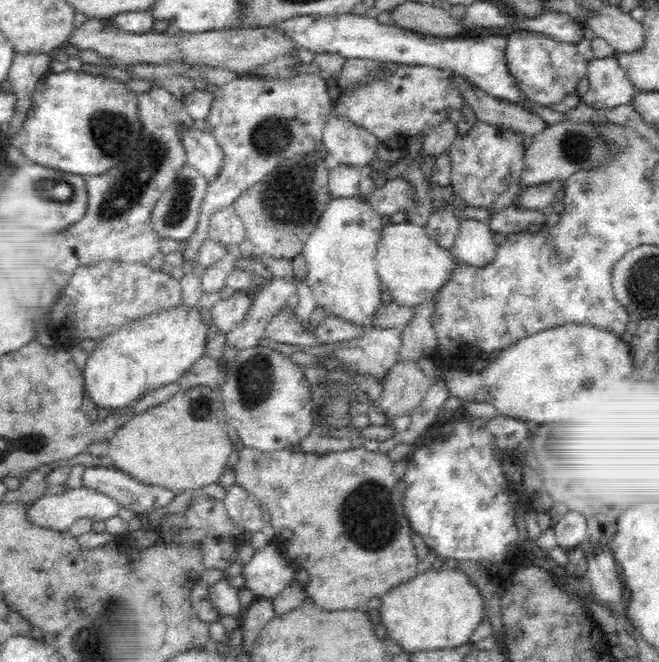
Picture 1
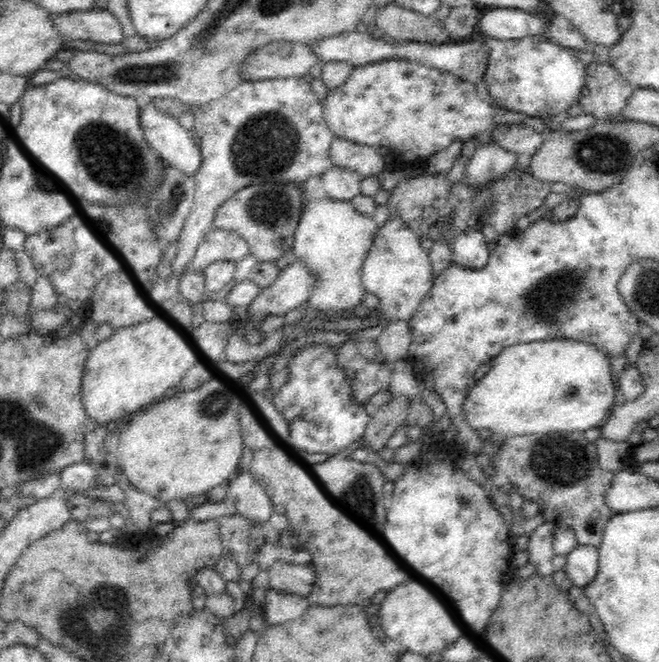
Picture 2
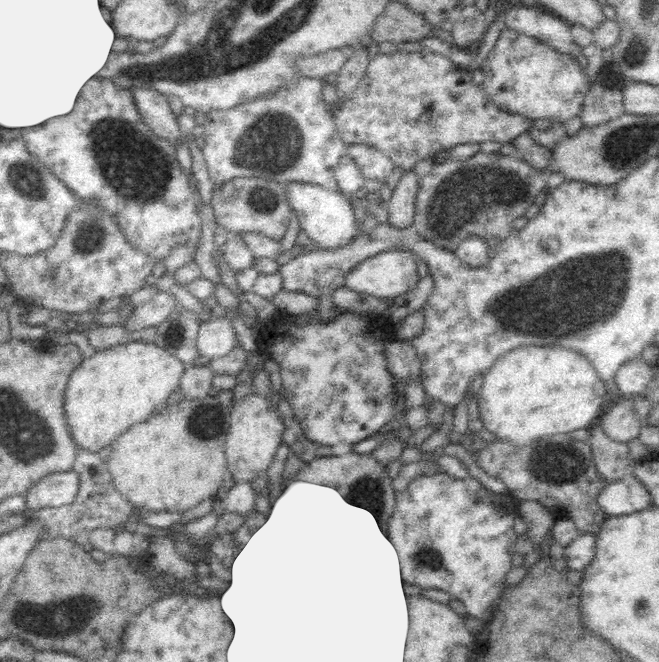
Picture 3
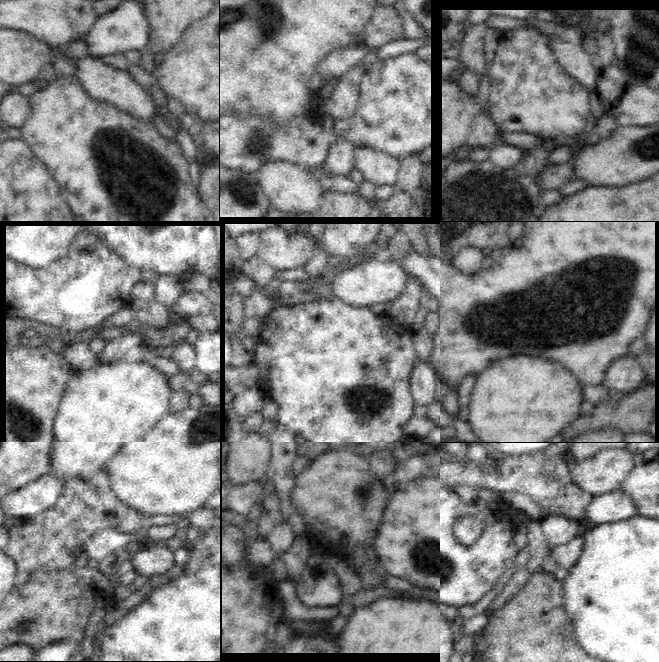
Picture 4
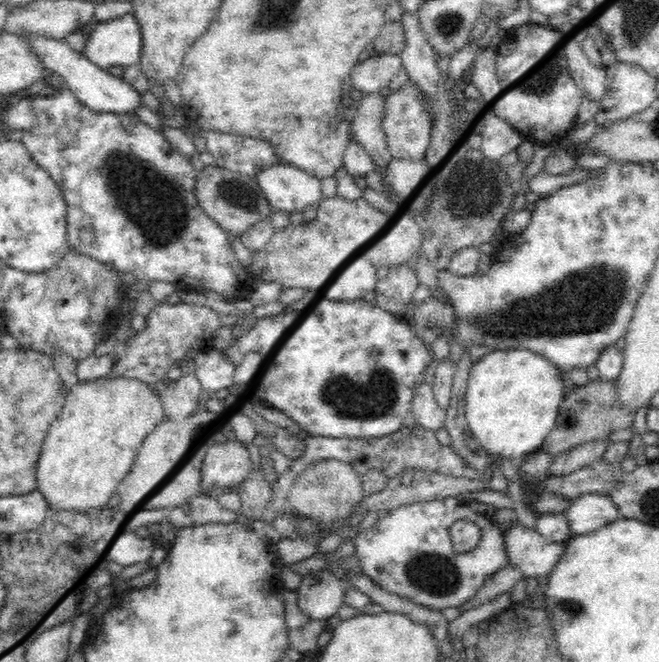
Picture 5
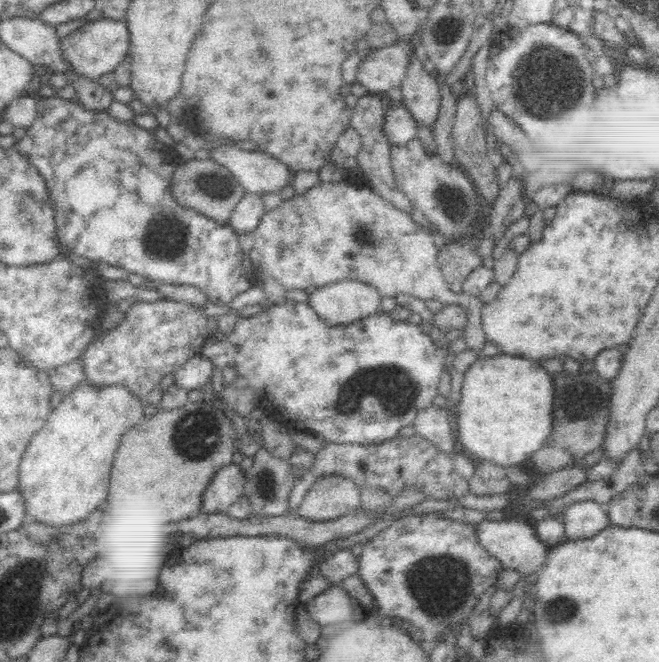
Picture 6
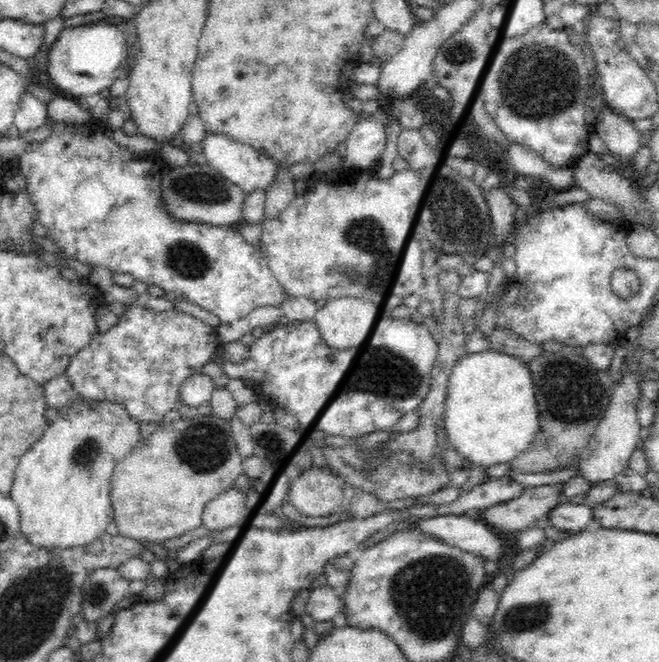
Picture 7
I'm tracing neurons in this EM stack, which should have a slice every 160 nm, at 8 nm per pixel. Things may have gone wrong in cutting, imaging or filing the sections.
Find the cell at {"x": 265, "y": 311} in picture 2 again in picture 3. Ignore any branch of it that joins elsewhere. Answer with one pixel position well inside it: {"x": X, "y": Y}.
{"x": 602, "y": 268}

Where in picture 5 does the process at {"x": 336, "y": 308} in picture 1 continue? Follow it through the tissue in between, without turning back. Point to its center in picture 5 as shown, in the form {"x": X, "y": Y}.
{"x": 287, "y": 189}

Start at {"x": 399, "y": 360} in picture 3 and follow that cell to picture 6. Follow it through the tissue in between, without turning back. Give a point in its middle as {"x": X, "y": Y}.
{"x": 433, "y": 424}

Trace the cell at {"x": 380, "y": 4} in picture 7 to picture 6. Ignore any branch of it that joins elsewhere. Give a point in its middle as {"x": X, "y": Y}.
{"x": 401, "y": 13}

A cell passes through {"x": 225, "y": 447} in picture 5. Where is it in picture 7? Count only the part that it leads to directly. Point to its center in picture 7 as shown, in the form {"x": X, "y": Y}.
{"x": 224, "y": 513}

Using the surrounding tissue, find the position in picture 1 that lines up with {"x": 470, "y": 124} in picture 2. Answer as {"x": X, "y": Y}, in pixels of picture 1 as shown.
{"x": 474, "y": 120}

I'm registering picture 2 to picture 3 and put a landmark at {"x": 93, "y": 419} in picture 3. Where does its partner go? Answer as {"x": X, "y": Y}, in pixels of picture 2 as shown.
{"x": 98, "y": 414}

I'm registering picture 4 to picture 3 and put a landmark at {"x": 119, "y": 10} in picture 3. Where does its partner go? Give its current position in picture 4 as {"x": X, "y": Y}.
{"x": 118, "y": 10}

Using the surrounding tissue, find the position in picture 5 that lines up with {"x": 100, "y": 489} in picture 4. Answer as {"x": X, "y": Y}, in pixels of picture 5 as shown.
{"x": 109, "y": 499}

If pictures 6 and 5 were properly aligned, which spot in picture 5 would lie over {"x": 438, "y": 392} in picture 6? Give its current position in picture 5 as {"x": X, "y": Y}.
{"x": 433, "y": 387}

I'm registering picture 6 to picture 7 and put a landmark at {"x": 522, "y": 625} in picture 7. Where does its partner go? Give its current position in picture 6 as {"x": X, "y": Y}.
{"x": 528, "y": 628}

